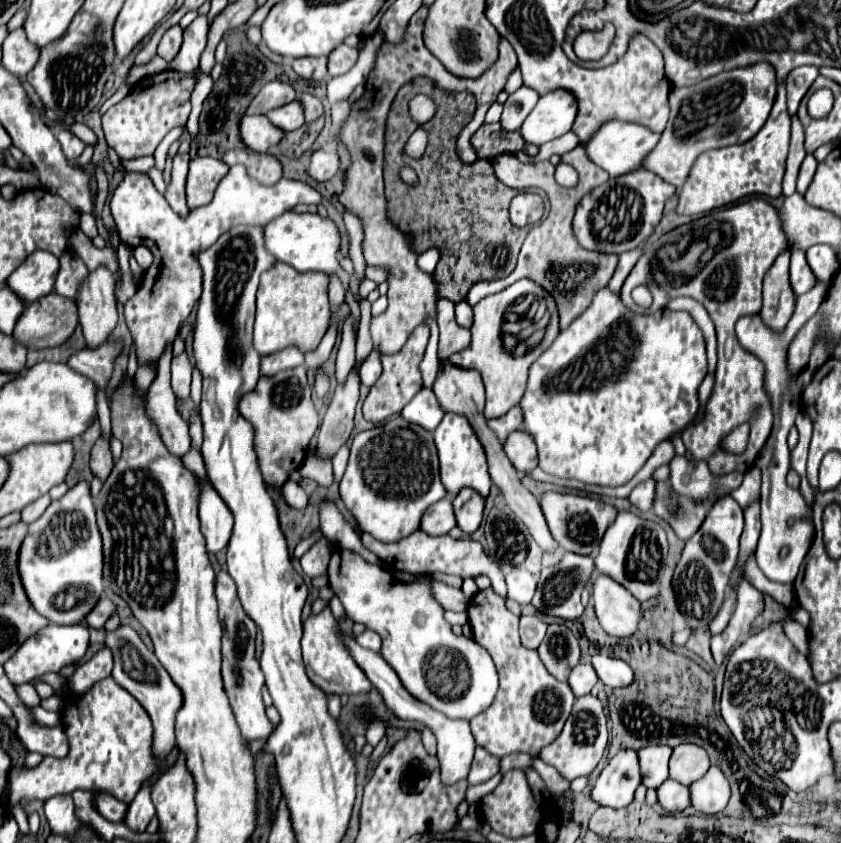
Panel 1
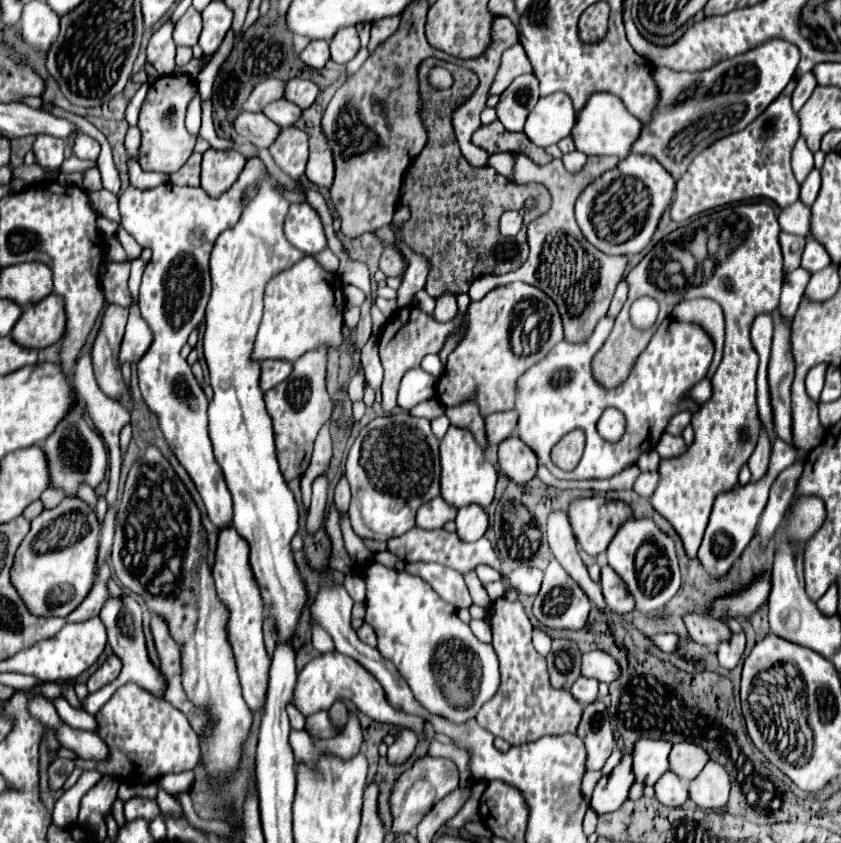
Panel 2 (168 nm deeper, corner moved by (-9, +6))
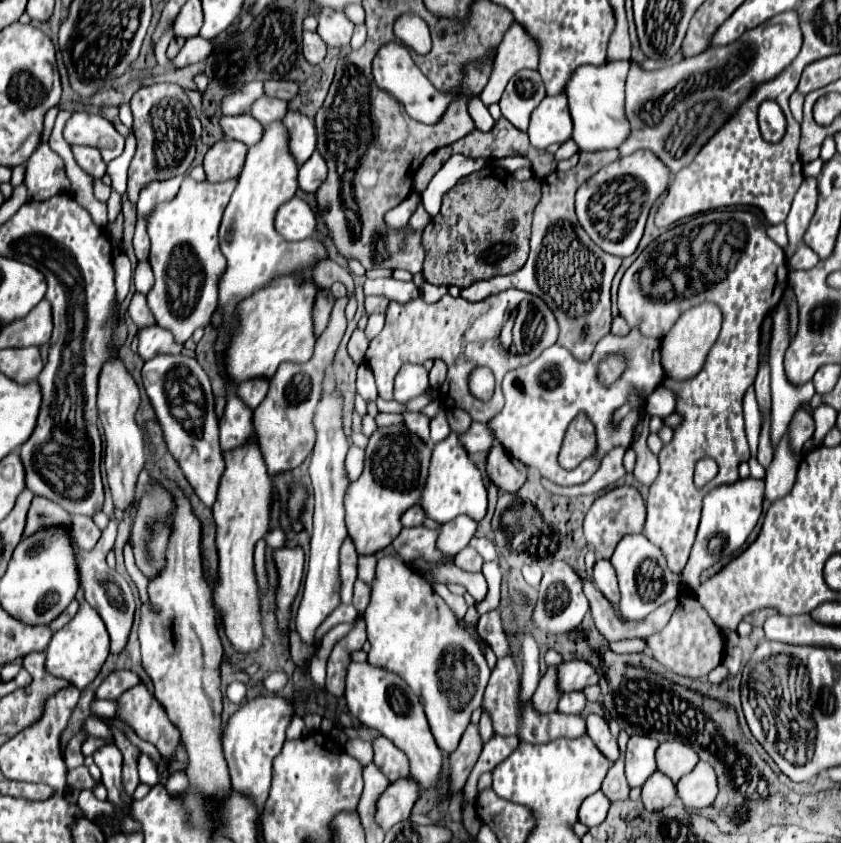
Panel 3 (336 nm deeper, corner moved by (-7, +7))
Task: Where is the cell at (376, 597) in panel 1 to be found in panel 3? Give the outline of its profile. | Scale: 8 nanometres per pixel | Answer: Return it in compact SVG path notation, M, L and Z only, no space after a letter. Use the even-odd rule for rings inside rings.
M400 557L378 559L364 621L370 641L368 663L396 673L410 685L422 701L438 747L446 753L454 751L472 711L480 707L490 679L490 667L480 645L468 635L464 623L446 601L432 591L424 577L408 569Z

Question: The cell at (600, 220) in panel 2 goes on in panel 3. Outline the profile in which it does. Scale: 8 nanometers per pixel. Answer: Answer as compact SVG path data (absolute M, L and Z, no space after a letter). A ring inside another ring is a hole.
M636 151L630 157L602 167L592 179L588 179L576 193L576 215L588 237L606 253L616 257L628 257L636 251L648 211L652 203L666 191L670 181L670 169L652 153Z

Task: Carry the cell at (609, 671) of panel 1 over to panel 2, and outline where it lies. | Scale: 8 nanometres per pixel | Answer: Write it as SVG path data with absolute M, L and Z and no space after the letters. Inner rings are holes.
M594 650L594 652L586 652L582 654L582 670L580 670L582 676L586 678L596 678L598 682L614 682L620 674L620 666L616 664L616 660L606 654L606 652L600 652L600 650Z

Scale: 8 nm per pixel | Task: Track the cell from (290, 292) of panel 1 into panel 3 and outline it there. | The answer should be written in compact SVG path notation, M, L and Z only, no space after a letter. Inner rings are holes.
M278 277L242 301L242 331L234 335L234 343L226 353L228 377L234 383L252 377L272 377L280 363L300 363L312 357L316 343L312 313L318 291L318 285L310 277L306 277L306 281L298 277Z

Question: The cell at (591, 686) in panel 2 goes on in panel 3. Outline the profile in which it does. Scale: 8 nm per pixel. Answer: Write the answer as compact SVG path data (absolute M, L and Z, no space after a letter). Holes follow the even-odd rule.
M572 691L572 693L564 693L562 695L562 699L558 703L558 711L580 715L584 705L586 705L586 695L582 691Z

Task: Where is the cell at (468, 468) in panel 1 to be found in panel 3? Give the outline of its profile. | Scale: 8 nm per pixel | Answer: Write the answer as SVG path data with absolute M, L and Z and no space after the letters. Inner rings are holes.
M450 433L444 441L434 445L426 489L422 493L420 505L426 507L430 519L446 523L458 515L470 515L474 521L480 521L486 515L486 485L480 469L468 457L468 451L462 447L456 433Z

